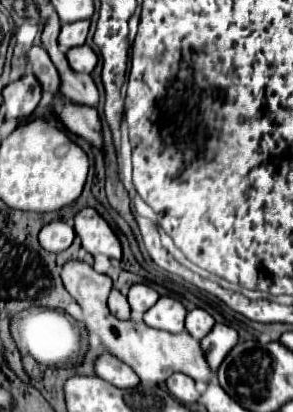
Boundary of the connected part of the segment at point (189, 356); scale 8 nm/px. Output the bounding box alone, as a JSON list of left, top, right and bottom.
[61,259,213,392]

